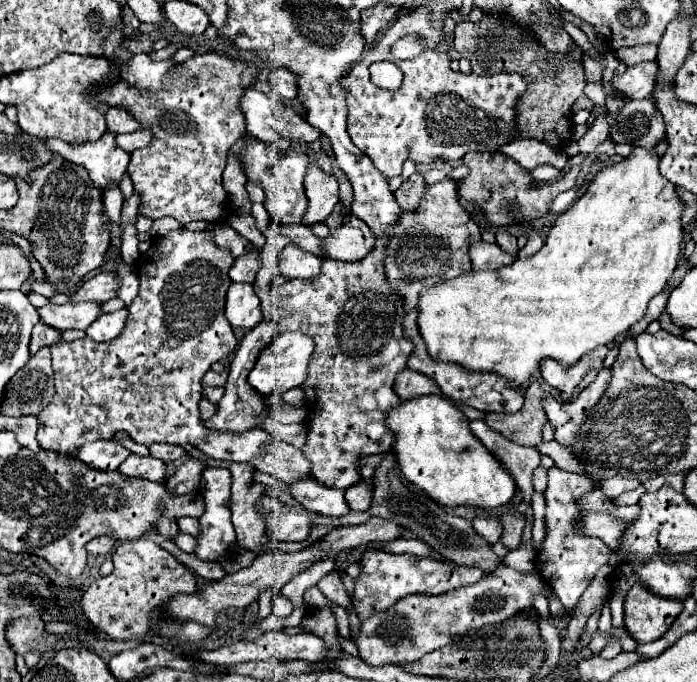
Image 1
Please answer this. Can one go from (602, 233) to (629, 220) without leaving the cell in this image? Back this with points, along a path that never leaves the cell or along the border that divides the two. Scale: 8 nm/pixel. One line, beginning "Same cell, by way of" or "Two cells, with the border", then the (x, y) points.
Same cell, by way of (623, 231)

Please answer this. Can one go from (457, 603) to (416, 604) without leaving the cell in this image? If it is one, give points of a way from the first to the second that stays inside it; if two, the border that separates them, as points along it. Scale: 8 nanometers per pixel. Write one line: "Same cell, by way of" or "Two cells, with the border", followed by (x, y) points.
Same cell, by way of (437, 606)

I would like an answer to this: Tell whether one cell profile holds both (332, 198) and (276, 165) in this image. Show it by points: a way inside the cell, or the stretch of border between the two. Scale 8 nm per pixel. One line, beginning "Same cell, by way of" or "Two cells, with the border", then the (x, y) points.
Two cells, with the border (303, 225), (303, 219), (308, 209), (308, 197), (305, 193), (304, 178), (306, 177), (311, 162)

